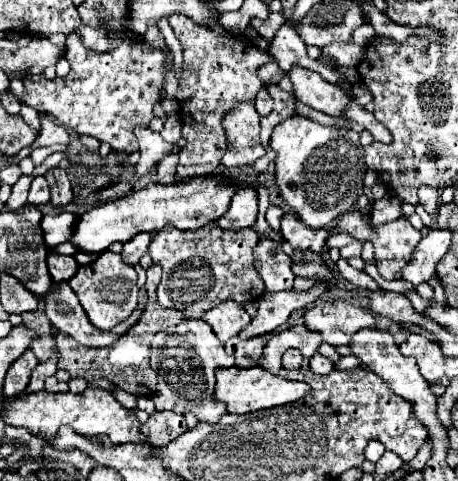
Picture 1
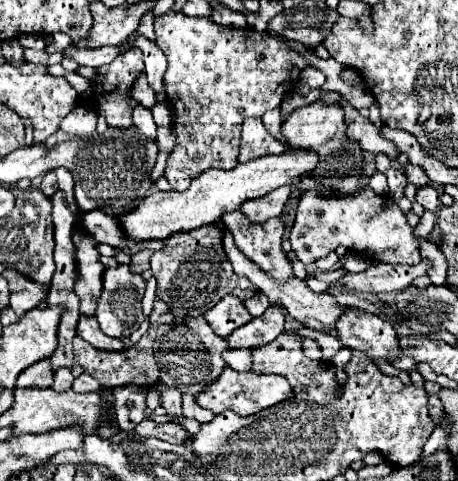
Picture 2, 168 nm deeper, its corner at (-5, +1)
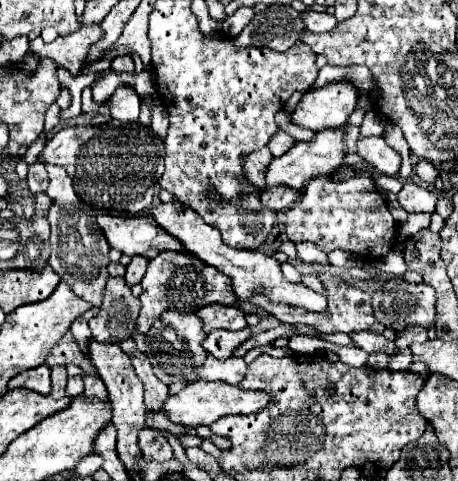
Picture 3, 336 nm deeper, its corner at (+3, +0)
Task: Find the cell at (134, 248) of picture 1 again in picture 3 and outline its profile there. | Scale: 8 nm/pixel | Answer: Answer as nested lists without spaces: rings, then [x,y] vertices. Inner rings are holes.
[[[136,256],[132,258],[132,262],[128,264],[128,270],[126,270],[126,284],[128,286],[134,286],[134,284],[140,284],[144,274],[146,274],[146,266],[148,266],[148,260],[142,258],[142,256]]]

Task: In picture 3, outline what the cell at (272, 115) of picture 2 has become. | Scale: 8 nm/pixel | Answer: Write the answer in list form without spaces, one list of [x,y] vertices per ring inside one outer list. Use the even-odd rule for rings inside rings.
[[[280,130],[280,132],[276,132],[276,136],[272,136],[272,140],[268,142],[268,148],[270,148],[272,156],[282,156],[284,152],[288,152],[294,146],[294,142],[296,140],[290,134]]]

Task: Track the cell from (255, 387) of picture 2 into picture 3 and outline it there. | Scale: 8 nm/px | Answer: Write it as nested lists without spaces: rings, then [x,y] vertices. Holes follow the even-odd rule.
[[[196,380],[190,382],[184,390],[180,390],[174,396],[168,396],[164,402],[164,412],[174,424],[182,424],[188,428],[196,426],[210,426],[218,418],[228,416],[228,414],[254,414],[260,412],[268,404],[268,394],[256,392],[256,390],[242,390],[238,386],[226,384],[226,382],[206,382],[206,380]]]

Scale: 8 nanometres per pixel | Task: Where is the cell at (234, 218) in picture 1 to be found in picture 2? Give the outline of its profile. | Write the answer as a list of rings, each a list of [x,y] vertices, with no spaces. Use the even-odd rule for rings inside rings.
[[[284,185],[284,187],[278,187],[278,189],[270,191],[264,197],[244,201],[240,205],[240,211],[248,219],[252,219],[252,223],[264,223],[264,221],[268,221],[272,217],[278,217],[282,213],[282,207],[284,207],[284,203],[290,195],[292,195],[292,187]]]

